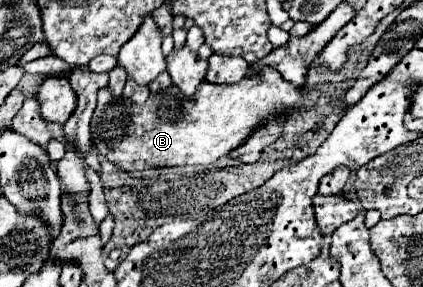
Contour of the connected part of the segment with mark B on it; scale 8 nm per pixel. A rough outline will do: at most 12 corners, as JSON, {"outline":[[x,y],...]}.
{"outline":[[273,68],[171,84],[99,90],[91,134],[133,178],[211,164],[267,116],[309,108]]}

